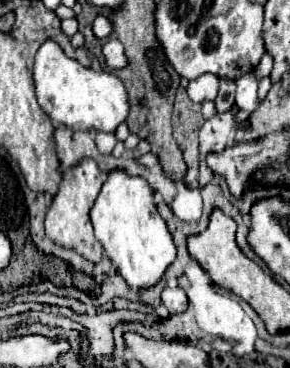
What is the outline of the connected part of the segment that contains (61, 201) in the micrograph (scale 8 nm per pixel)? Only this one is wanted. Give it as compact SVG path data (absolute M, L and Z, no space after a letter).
M89 157L81 159L75 167L67 169L63 173L59 189L57 189L57 193L51 201L51 207L47 211L47 217L45 217L45 233L49 235L49 239L53 239L57 245L75 249L77 253L81 253L83 257L87 257L93 263L97 263L101 259L103 247L93 233L93 225L89 221L89 209L91 209L95 197L99 195L101 185L103 185L103 179L101 179L101 169L97 167L97 163Z

